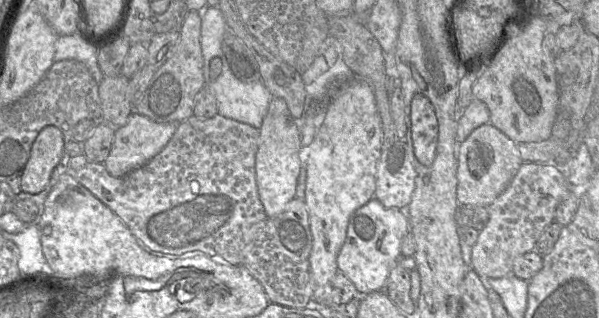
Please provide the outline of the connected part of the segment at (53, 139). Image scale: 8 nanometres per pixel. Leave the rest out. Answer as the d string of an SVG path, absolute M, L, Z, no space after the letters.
M56 126L43 128L31 147L30 158L20 181L21 190L29 194L41 192L63 160L64 153L65 142L61 130Z

